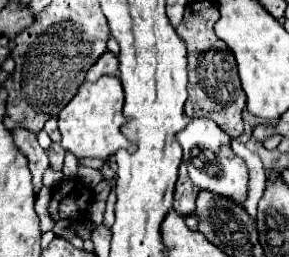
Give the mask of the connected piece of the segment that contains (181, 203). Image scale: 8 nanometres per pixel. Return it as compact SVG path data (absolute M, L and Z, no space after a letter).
M180 165L180 175L178 175L178 183L176 183L176 193L174 193L174 209L182 215L194 213L194 203L196 203L196 195L198 195L198 187L190 181L188 173L186 173L186 165Z

